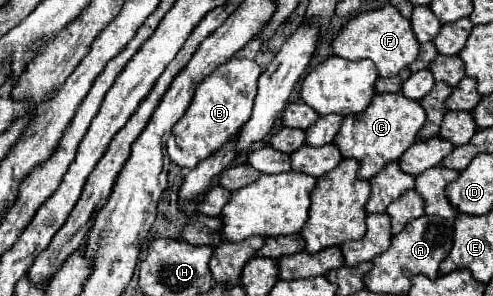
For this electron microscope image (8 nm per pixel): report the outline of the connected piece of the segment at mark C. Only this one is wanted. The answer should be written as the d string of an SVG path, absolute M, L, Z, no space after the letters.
M377 93L371 99L371 105L359 115L345 115L333 145L339 149L341 157L353 157L359 161L359 179L369 179L383 169L389 161L397 161L409 145L415 143L415 137L425 123L425 111L413 99L401 97L399 93Z

